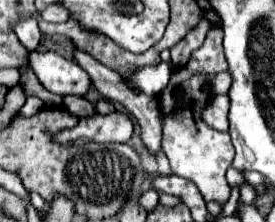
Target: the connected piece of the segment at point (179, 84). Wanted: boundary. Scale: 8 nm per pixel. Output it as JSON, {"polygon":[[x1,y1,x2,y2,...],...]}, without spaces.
{"polygon":[[213,24,207,32,207,38,201,48,197,48,189,62,181,68,177,68,169,80,169,86,157,96,159,106,161,106,161,124,163,124,163,152,169,158,171,172,191,180,203,198,217,200,217,202,227,202,229,200,229,184,225,180,225,172,233,160,233,144,229,134,217,132,211,126,207,126,201,118,201,112,211,104,215,94,207,90,211,78,223,70,225,66,225,56,221,50,221,26]]}

